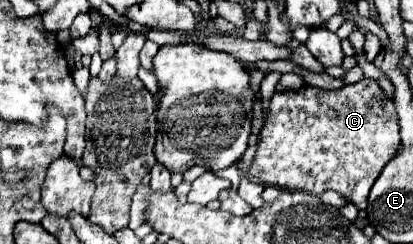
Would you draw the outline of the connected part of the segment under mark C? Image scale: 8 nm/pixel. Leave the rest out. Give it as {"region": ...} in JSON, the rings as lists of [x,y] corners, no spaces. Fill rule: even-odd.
{"region":[[[363,78],[329,92],[301,86],[297,92],[281,92],[271,98],[269,120],[261,128],[249,174],[261,184],[283,190],[309,194],[335,190],[347,202],[365,210],[373,182],[397,150],[395,102],[385,96],[377,80]]]}

